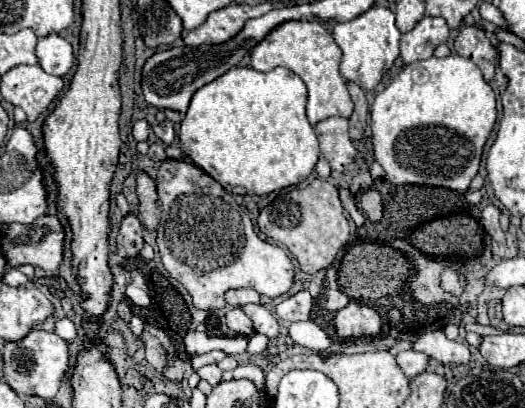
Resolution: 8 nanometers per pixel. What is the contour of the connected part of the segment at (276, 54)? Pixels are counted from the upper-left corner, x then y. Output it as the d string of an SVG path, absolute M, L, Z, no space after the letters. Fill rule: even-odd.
M282 22L274 30L270 30L262 42L254 46L250 56L252 68L258 72L268 72L268 68L284 66L304 80L308 88L306 114L312 126L330 116L348 118L352 114L352 98L346 90L346 80L338 72L342 50L334 42L332 34L320 22Z

